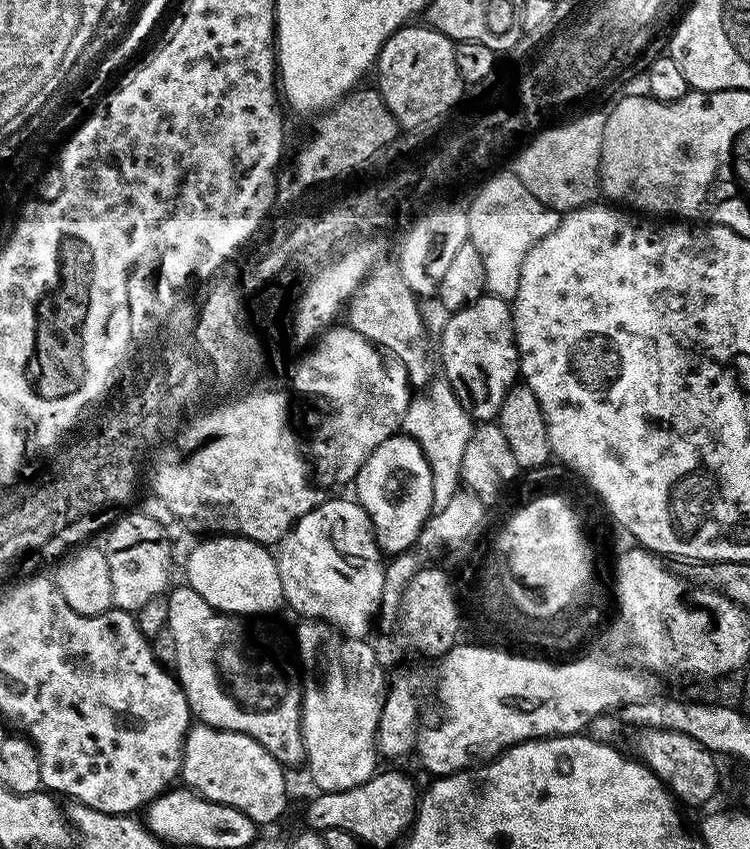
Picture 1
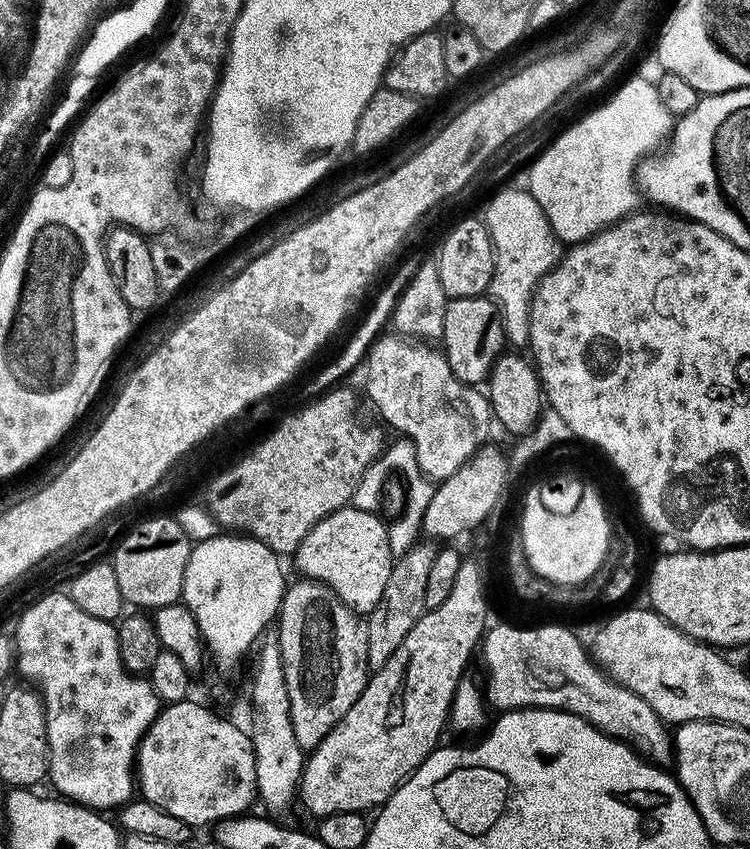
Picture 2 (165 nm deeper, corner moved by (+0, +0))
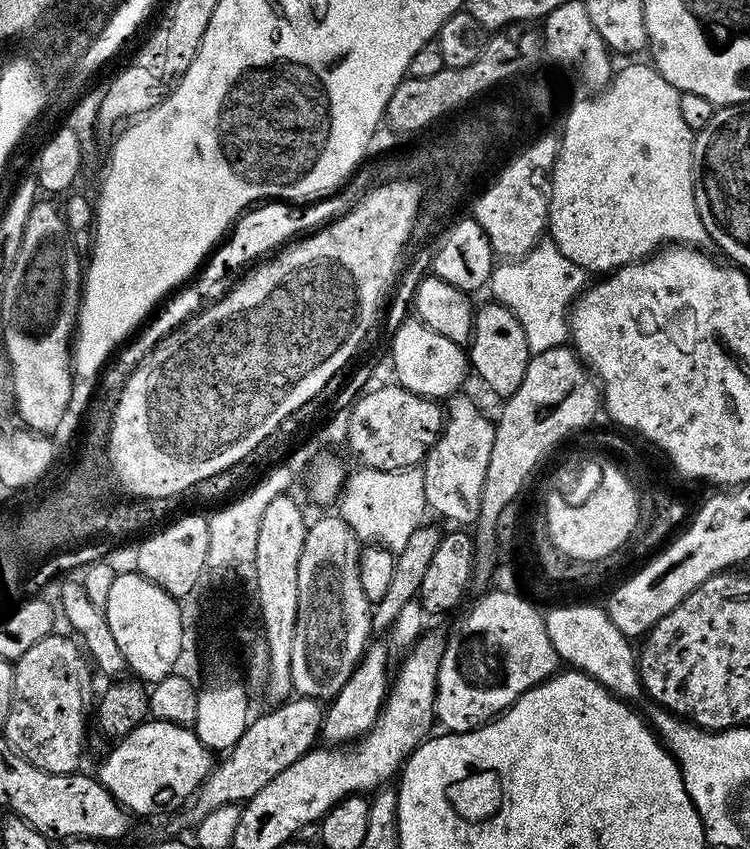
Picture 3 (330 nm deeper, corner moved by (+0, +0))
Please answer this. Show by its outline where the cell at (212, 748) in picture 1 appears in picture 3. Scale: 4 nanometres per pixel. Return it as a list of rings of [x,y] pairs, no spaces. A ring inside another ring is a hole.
[[[149,718],[134,730],[130,730],[130,734],[115,741],[111,747],[108,757],[100,764],[98,779],[102,782],[102,786],[106,786],[106,790],[110,790],[110,794],[114,794],[114,798],[123,808],[137,817],[156,816],[159,812],[172,812],[175,808],[183,809],[214,767],[213,753],[199,741],[193,729],[174,722]]]

